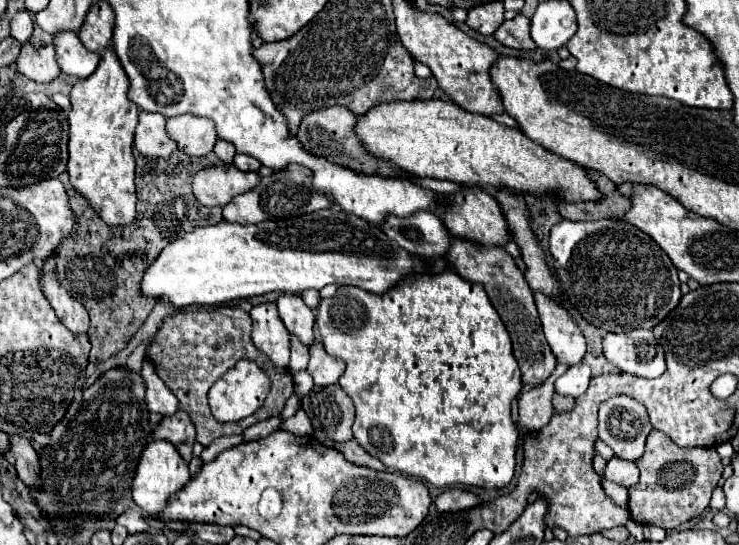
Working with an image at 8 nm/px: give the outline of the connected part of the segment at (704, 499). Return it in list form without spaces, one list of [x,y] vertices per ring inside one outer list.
[[[653,429],[645,443],[645,453],[637,459],[641,479],[629,491],[629,513],[639,523],[673,529],[691,517],[699,517],[709,501],[711,493],[723,477],[721,457],[713,447],[707,449],[681,449],[663,431]]]

